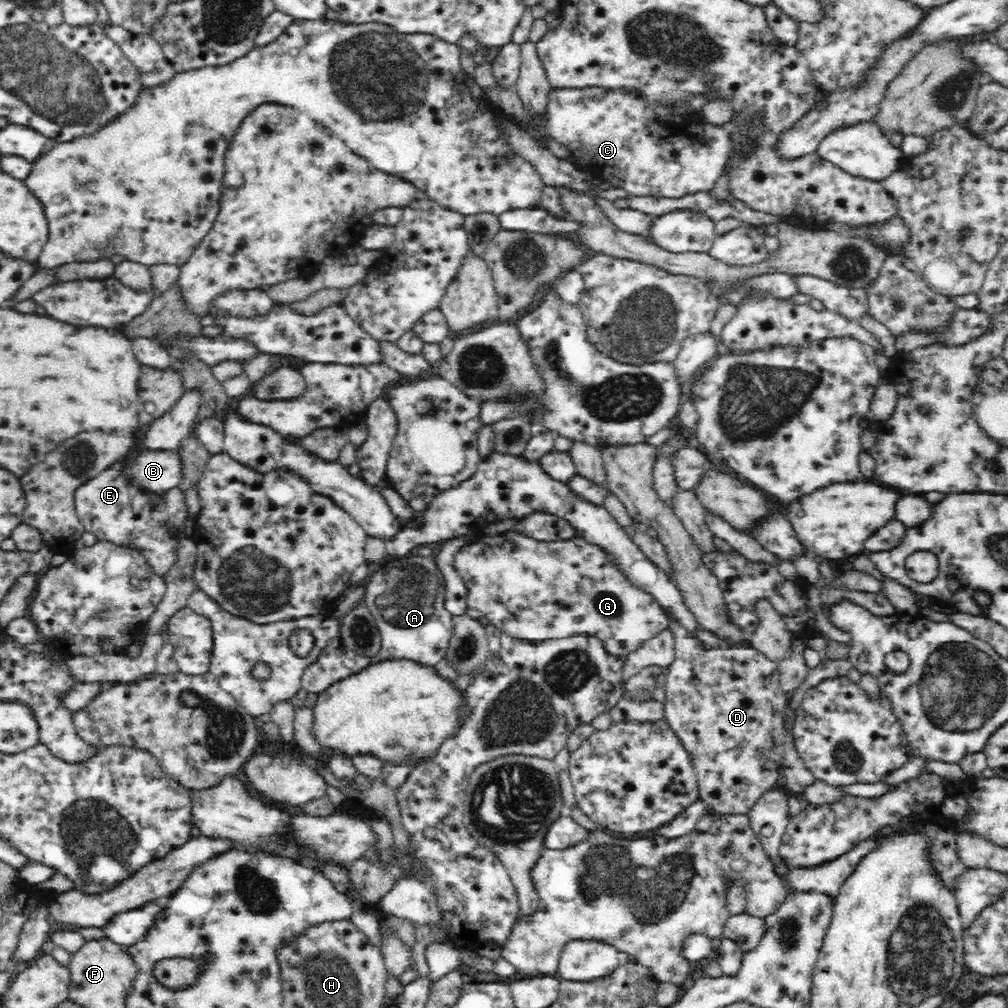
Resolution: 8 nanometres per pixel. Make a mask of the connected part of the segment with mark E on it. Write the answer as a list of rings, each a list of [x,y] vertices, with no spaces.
[[[121,461],[114,463],[108,469],[99,472],[90,480],[85,480],[81,485],[78,485],[74,492],[74,507],[81,524],[85,531],[92,532],[99,540],[110,540],[114,543],[126,545],[126,547],[138,547],[142,549],[143,554],[149,560],[151,568],[157,574],[163,574],[164,578],[168,578],[166,572],[168,568],[174,564],[174,549],[179,538],[172,537],[170,528],[178,526],[184,528],[184,522],[188,516],[188,508],[185,503],[185,496],[178,488],[172,488],[165,497],[165,504],[160,505],[160,501],[148,493],[142,493],[136,486],[130,486],[125,479],[125,476],[119,472],[121,469]]]

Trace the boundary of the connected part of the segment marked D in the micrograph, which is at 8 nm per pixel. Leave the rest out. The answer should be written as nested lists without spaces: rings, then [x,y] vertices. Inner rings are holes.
[[[669,620],[669,624],[675,639],[675,657],[666,667],[665,719],[691,758],[699,796],[708,803],[709,810],[724,815],[746,815],[756,799],[780,778],[790,695],[781,689],[778,663],[751,646],[706,648],[673,620]]]

